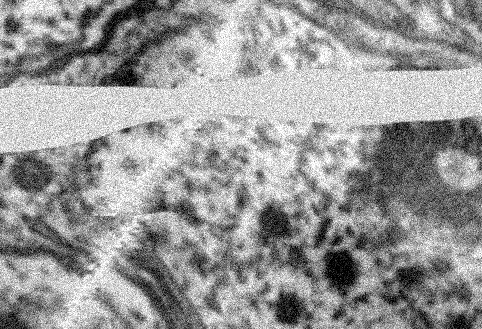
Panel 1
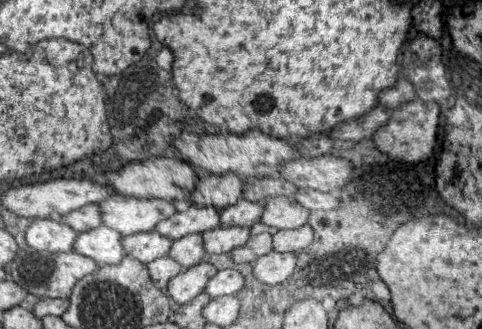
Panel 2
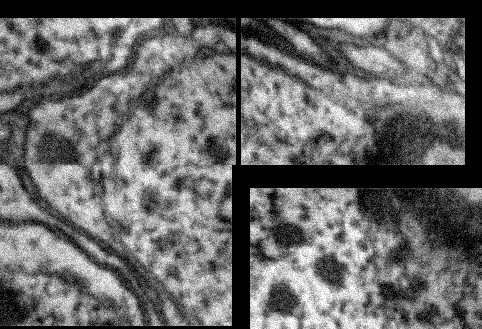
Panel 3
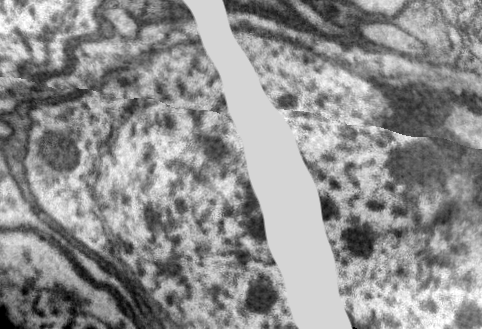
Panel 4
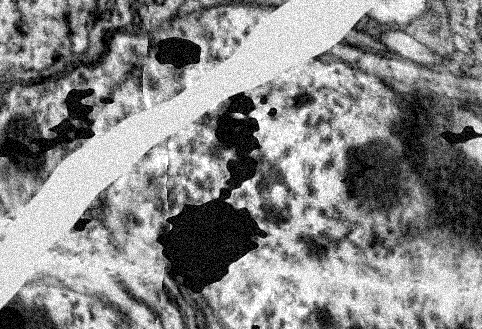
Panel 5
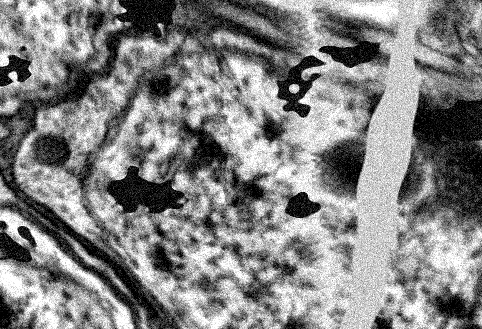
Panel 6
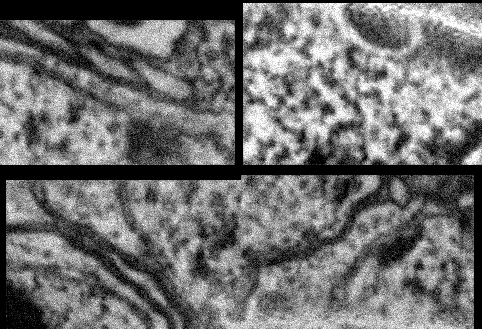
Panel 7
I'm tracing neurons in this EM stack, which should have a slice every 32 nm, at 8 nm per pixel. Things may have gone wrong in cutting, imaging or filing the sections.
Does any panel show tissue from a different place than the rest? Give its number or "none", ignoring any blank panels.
2

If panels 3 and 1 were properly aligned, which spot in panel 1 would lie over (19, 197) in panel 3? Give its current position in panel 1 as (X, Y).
(21, 225)

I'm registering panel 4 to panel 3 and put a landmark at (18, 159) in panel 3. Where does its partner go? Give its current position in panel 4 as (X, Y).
(18, 151)

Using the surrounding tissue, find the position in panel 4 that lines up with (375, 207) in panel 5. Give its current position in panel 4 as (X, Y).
(419, 191)

